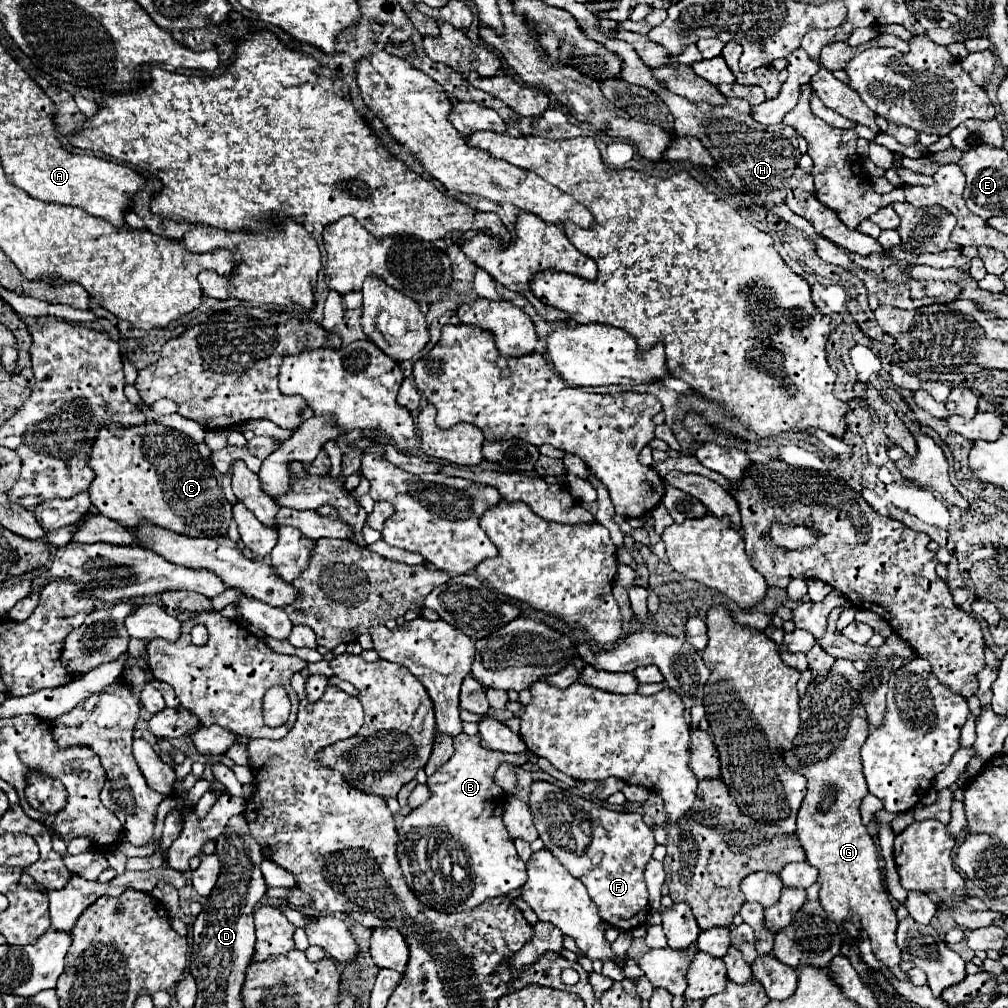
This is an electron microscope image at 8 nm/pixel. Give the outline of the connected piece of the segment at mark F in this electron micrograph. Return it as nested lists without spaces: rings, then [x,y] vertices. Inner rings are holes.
[[[533,782],[529,806],[545,848],[553,852],[571,876],[585,884],[601,918],[619,930],[641,926],[649,906],[643,872],[655,848],[653,828],[641,820],[641,814],[603,810],[601,824],[601,808],[595,802],[549,782]]]

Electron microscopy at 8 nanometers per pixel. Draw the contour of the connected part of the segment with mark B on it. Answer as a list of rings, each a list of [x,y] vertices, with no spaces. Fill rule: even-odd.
[[[461,732],[455,738],[455,752],[451,760],[443,764],[433,776],[427,778],[431,798],[423,806],[415,808],[409,816],[405,816],[403,826],[399,828],[399,844],[397,844],[399,864],[409,888],[417,894],[417,898],[423,904],[447,914],[463,912],[463,910],[473,910],[487,898],[509,894],[511,890],[521,888],[525,884],[527,880],[525,862],[519,858],[513,840],[503,824],[503,806],[507,794],[495,784],[493,776],[501,764],[521,766],[531,755],[529,750],[518,755],[487,750],[479,744],[479,734],[467,736]]]

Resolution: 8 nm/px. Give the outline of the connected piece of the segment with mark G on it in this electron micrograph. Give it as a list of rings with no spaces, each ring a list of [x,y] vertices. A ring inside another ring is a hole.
[[[835,672],[817,676],[801,698],[799,732],[801,734],[793,740],[793,748],[781,756],[789,768],[807,778],[807,794],[797,814],[797,838],[805,848],[807,862],[819,870],[819,900],[827,916],[837,924],[843,924],[845,916],[855,912],[861,930],[867,932],[871,940],[873,954],[893,972],[893,976],[909,978],[899,968],[901,950],[895,944],[897,916],[883,886],[877,848],[859,814],[859,804],[869,794],[859,756],[859,750],[869,736],[869,724],[867,712],[863,704],[859,704],[859,692]],[[819,732],[821,742],[819,738],[815,740],[815,734]]]

